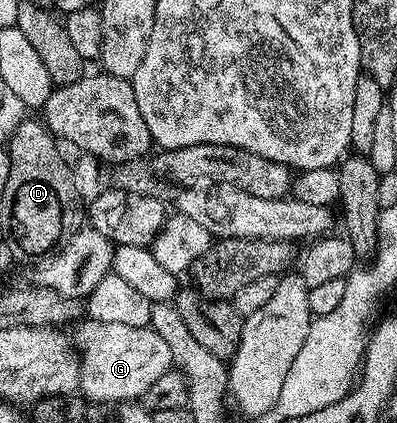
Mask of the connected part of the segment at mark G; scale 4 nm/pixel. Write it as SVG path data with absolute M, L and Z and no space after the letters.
M83 321L77 328L79 332L73 335L73 339L81 352L79 368L81 395L94 404L118 405L142 400L147 394L149 385L159 380L161 373L172 370L171 354L169 345L165 345L165 337L157 337L157 333L149 325L134 327Z

